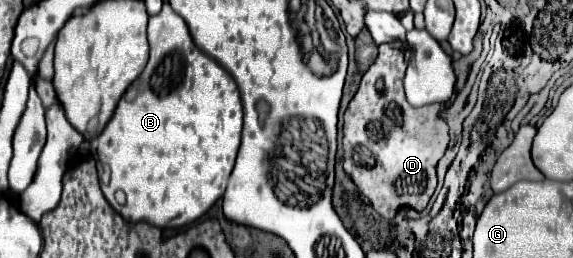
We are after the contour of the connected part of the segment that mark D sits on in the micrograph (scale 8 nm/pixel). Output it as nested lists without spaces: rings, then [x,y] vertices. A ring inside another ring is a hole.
[[[399,41],[379,45],[373,65],[365,71],[345,111],[343,125],[343,169],[385,219],[393,219],[399,207],[413,207],[415,211],[427,207],[437,187],[437,161],[449,143],[449,127],[439,117],[441,105],[411,107],[407,103],[403,91],[405,69],[407,61]],[[377,79],[385,81],[383,93],[375,89]]]

